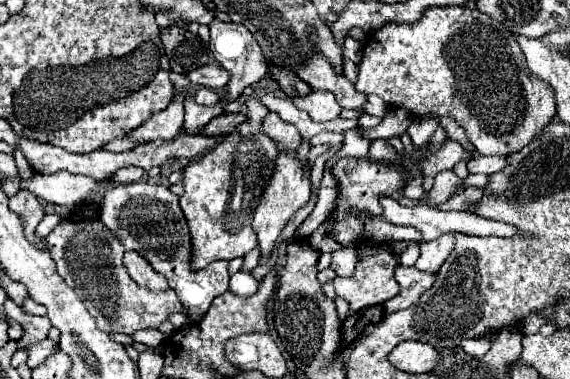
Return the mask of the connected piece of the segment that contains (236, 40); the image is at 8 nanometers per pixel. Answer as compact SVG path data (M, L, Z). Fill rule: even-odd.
M213 20L209 24L211 28L211 52L213 56L217 58L217 62L229 72L229 100L237 98L243 88L255 84L257 80L261 80L265 74L267 74L267 62L265 62L265 56L261 46L257 44L257 40L253 40L253 34L243 26L243 24L235 24L235 22L221 22L221 20ZM219 40L219 44L217 44ZM213 48L221 48L221 50L213 50Z

